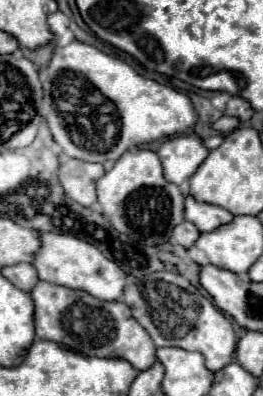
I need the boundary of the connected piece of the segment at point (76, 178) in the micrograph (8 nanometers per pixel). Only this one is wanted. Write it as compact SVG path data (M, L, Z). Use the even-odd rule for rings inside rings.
M69 158L59 168L59 182L69 194L69 198L79 202L81 206L91 206L97 200L95 184L97 178L101 178L101 174L105 174L103 164L91 164Z

